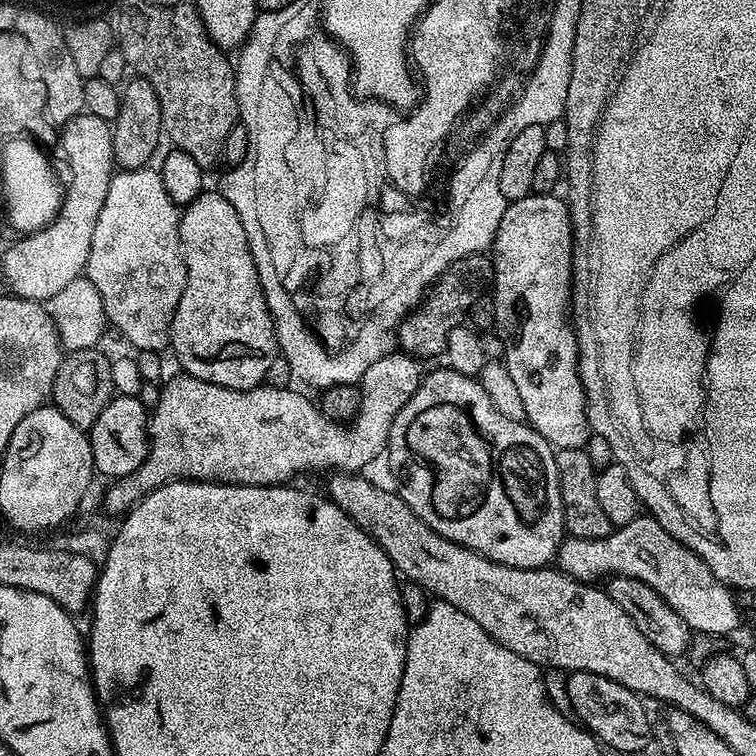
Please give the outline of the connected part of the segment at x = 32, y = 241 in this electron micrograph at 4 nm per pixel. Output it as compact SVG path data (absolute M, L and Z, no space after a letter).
M85 110L64 125L59 140L72 177L66 180L60 212L44 228L22 235L24 244L9 252L8 276L28 300L48 301L88 267L90 238L94 238L94 225L102 214L102 202L106 202L106 190L110 190L114 175L112 126L107 120L100 124L101 120Z

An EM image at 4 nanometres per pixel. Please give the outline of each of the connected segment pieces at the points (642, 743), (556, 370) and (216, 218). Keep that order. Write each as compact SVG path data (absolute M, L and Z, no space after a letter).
M589 672L571 673L568 676L568 688L575 719L587 728L605 749L613 748L616 752L639 754L653 743L653 721L648 720L648 712L644 709L645 701L637 693L610 678L602 678L602 674Z
M533 194L513 200L505 207L502 214L502 222L498 226L496 242L492 245L490 252L492 258L492 271L494 273L494 299L496 302L496 326L495 335L500 335L500 340L504 343L504 364L508 367L507 379L518 385L518 394L522 397L522 404L526 406L527 423L536 429L536 433L546 442L551 444L553 449L558 448L584 448L587 445L590 429L586 416L586 394L578 374L578 342L576 341L576 330L570 323L570 305L572 302L572 222L568 213L567 203L563 199L559 200L556 194Z
M205 190L194 202L190 202L180 214L180 246L184 249L184 265L186 266L186 290L182 290L182 298L178 302L178 310L172 319L172 338L170 352L176 355L183 371L189 376L217 384L230 390L250 390L261 387L266 381L266 370L270 370L270 362L274 362L278 355L276 346L276 331L272 325L272 315L264 297L264 291L258 278L258 270L254 266L254 258L250 254L250 246L246 238L246 230L242 226L242 218L238 218L238 210L230 206L230 202L218 190Z

